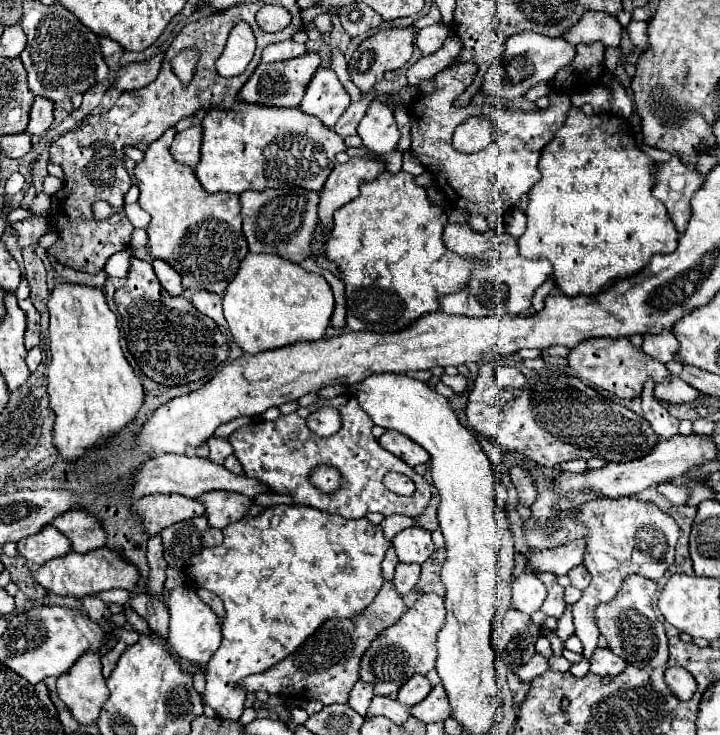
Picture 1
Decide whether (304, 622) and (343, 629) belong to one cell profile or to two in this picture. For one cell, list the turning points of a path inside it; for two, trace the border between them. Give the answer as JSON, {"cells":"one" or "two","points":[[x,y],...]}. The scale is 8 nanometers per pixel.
{"cells":"two","points":[[305,642],[328,620],[345,620],[346,618],[358,616]]}

